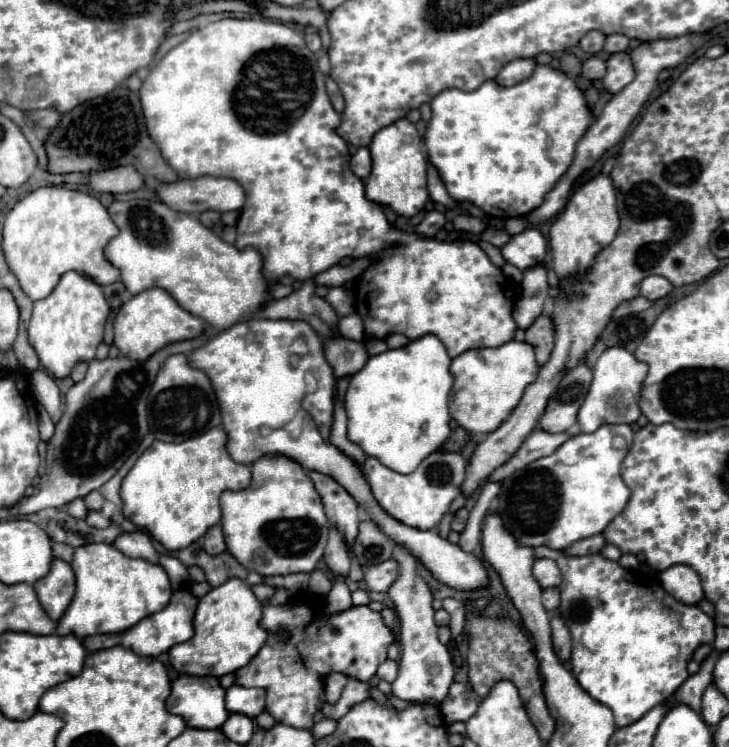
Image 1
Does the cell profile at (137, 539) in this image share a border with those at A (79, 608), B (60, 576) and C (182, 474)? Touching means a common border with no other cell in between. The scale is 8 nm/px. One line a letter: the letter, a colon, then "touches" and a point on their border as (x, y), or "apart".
A: touches (132, 557)
B: apart
C: touches (148, 533)

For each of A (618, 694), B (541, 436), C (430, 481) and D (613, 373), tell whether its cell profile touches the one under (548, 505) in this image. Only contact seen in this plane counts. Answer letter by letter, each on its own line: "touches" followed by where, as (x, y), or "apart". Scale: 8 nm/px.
A: touches (550, 547)
B: touches (540, 457)
C: apart
D: touches (603, 425)

